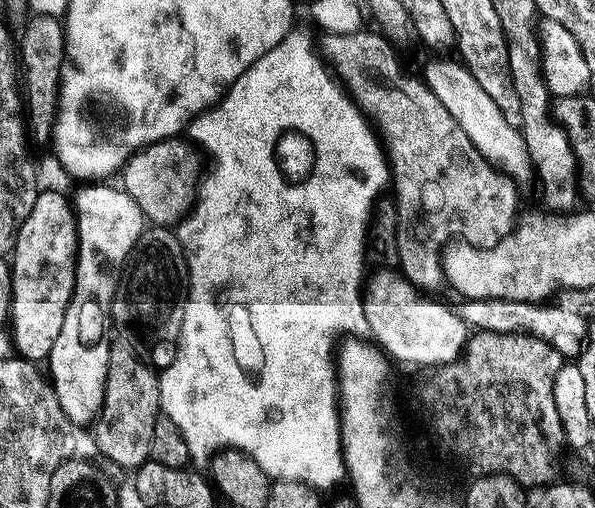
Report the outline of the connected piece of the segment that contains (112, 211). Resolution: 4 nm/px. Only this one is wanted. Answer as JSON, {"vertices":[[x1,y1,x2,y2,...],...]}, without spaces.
{"vertices":[[119,186,88,187,84,195,74,199,74,228,78,250,76,252,76,284,72,288,72,296,62,321,62,333,58,341,54,341,54,349,47,357,46,365,52,368,50,382,66,417,70,417,73,425,80,425,83,419,95,420,100,406,104,403,104,386,108,376,108,344,109,336,104,336,108,327,108,311,100,302,108,295,108,283,104,278,111,271,119,272,128,262,128,255,133,245,146,230,146,220,138,209,136,202]]}

